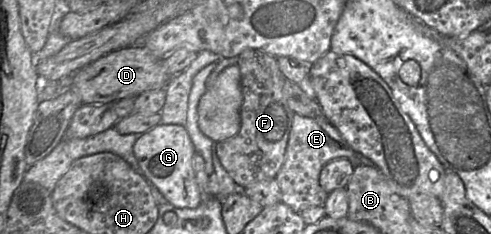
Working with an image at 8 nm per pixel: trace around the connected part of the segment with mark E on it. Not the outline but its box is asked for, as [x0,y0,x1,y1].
[276,113,362,213]

